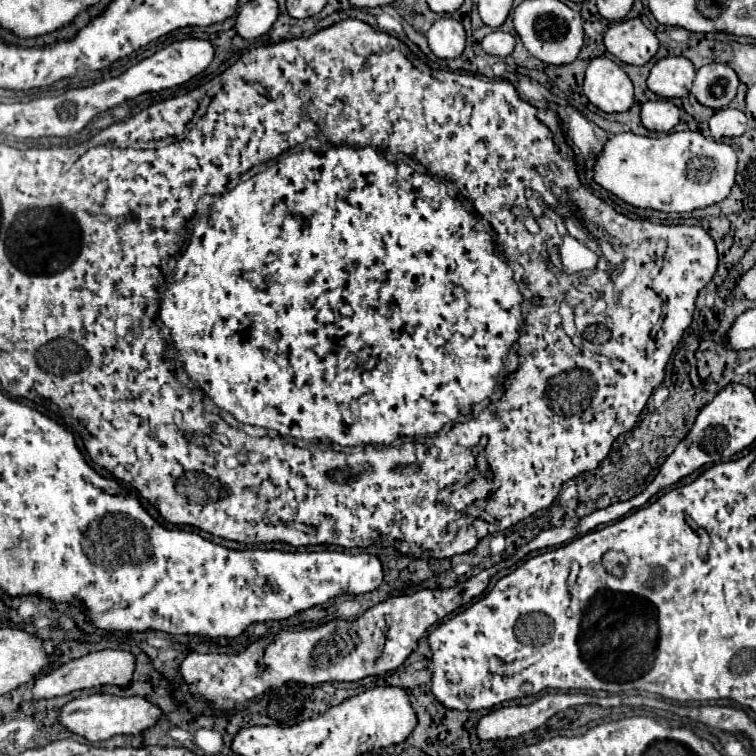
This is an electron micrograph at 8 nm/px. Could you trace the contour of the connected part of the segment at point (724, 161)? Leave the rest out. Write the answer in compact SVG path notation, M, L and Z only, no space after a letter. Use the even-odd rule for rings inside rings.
M632 132L614 134L606 140L602 152L596 156L594 162L594 182L612 192L614 196L622 198L624 202L636 206L636 208L652 208L662 212L690 212L696 208L704 208L710 204L716 204L724 200L730 194L730 188L734 186L736 176L736 152L732 146L708 140L700 132L674 132L666 136L640 136ZM696 158L696 168L690 166L688 174L688 162Z

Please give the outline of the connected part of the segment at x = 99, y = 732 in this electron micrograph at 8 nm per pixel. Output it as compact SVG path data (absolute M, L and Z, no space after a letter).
M90 694L84 698L70 700L60 710L60 722L74 734L84 736L90 742L108 740L116 734L142 734L148 728L156 726L162 716L162 710L142 696L112 696L112 694Z

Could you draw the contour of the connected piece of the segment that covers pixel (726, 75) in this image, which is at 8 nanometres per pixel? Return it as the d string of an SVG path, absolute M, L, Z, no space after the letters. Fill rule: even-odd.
M706 64L696 72L692 94L704 106L714 110L726 108L738 90L738 76L726 64Z

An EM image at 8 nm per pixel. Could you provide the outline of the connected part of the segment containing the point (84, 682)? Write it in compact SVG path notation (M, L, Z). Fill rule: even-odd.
M100 650L100 652L90 652L78 660L70 660L58 668L54 668L52 672L40 676L32 688L34 698L56 698L56 696L64 696L76 690L84 690L84 688L98 688L104 684L114 684L114 686L128 686L132 680L136 668L136 656L128 650Z

